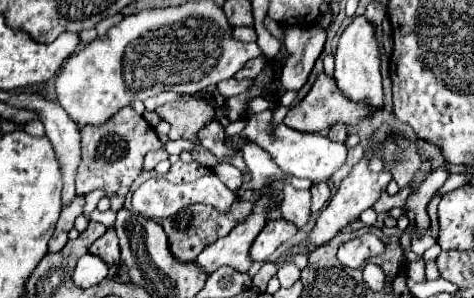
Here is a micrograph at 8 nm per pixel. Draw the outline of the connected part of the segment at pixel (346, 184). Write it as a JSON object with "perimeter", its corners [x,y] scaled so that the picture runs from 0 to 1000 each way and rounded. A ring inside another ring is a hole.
{"perimeter":[[[783,527],[762,534],[762,540],[741,567],[736,594],[719,614],[711,654],[698,668],[698,681],[694,681],[694,688],[677,708],[677,721],[669,728],[665,768],[648,789],[643,815],[660,822],[660,829],[677,829],[677,822],[686,822],[686,815],[698,809],[698,795],[707,795],[724,762],[732,762],[736,748],[745,748],[749,735],[757,735],[757,721],[800,668],[804,641],[812,641],[816,614],[829,601],[829,587],[825,587],[821,567],[808,574],[808,581],[783,581],[783,574],[774,567],[778,534],[783,534]]]}

